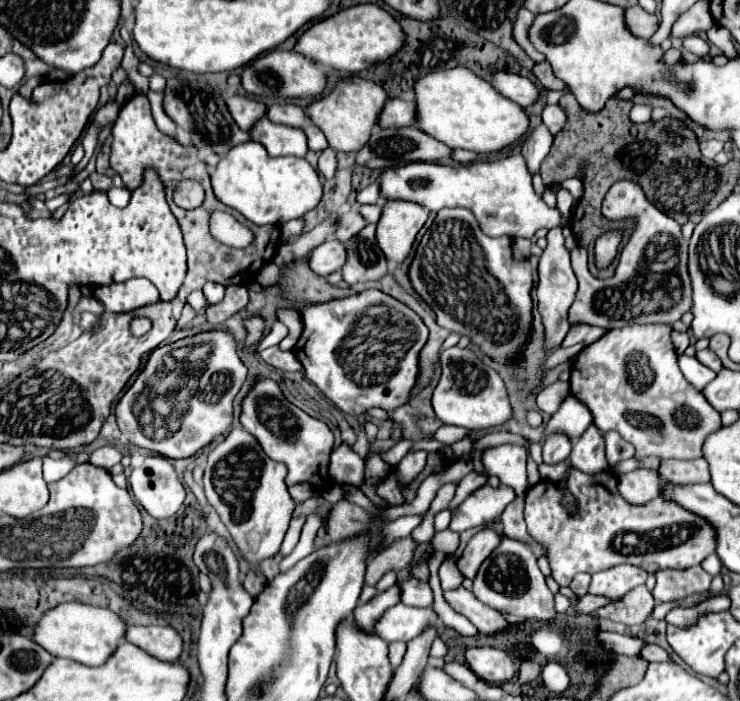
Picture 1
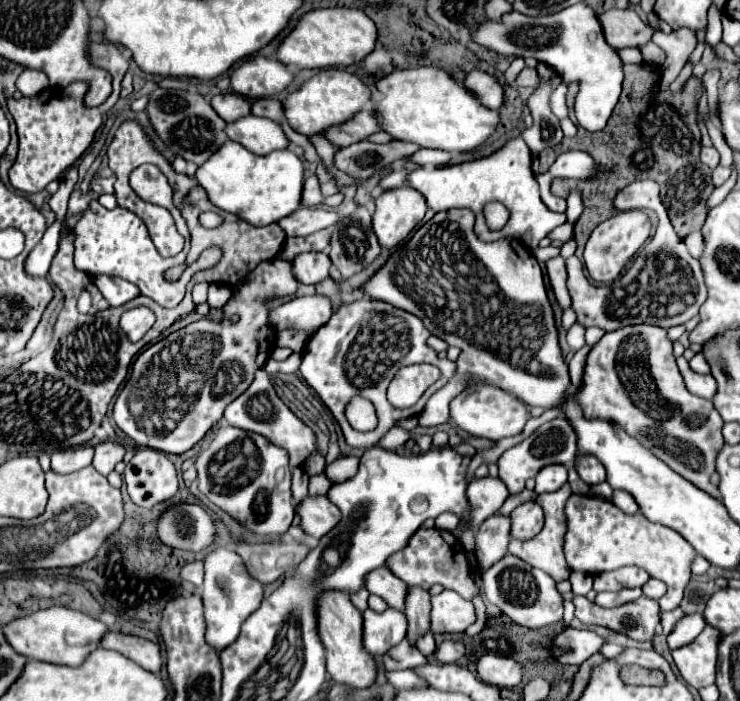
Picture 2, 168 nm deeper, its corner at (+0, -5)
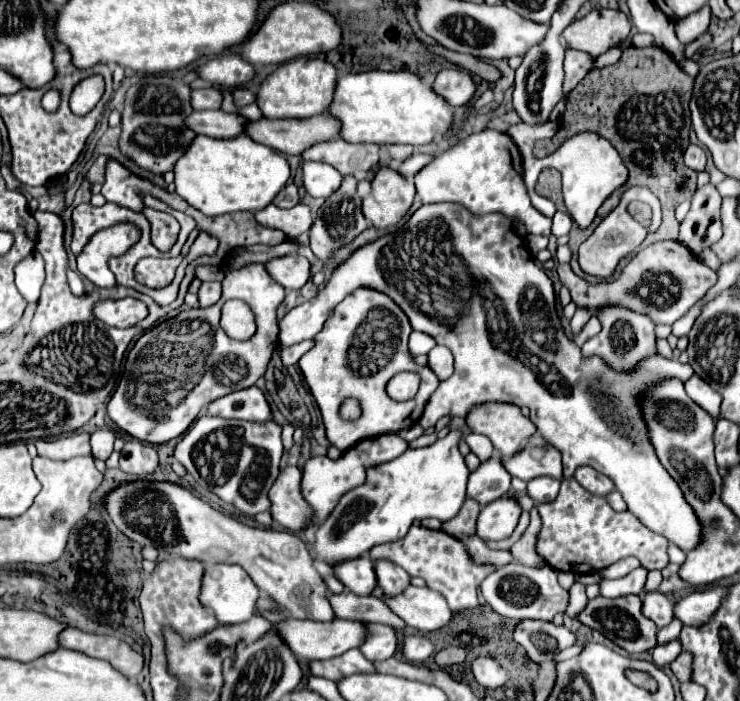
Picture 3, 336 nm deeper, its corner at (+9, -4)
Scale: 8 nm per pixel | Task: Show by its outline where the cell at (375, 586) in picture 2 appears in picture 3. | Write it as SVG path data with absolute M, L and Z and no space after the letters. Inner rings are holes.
M367 554L359 556L355 560L343 560L341 564L335 564L333 574L345 588L349 588L351 592L357 592L361 596L371 594L371 590L377 586L373 562L369 560Z

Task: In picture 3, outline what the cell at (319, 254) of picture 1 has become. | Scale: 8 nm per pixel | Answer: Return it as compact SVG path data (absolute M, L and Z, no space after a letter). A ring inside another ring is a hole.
M297 254L273 258L265 264L265 270L285 290L299 290L309 280L309 262Z

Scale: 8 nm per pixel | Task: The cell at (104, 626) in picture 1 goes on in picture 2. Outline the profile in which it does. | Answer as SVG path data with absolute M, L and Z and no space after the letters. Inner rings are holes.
M50 607L44 611L36 611L28 617L20 617L18 621L12 621L10 625L6 625L6 639L10 641L10 645L36 661L46 661L46 663L54 663L54 665L68 665L68 667L78 667L86 661L86 657L100 647L102 637L106 635L108 627L70 607Z

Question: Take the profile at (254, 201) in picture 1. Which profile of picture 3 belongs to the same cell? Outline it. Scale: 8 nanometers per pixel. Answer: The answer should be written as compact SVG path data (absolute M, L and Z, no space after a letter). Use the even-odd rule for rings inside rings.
M195 136L185 154L175 162L175 192L207 216L239 210L261 210L273 202L289 178L289 164L273 148L249 140L249 136L209 138Z

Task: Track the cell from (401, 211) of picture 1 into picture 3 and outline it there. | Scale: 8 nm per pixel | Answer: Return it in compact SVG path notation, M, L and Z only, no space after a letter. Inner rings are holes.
M381 166L373 180L371 192L362 202L362 212L377 230L395 226L411 208L415 198L415 186L409 178L401 176L393 168Z

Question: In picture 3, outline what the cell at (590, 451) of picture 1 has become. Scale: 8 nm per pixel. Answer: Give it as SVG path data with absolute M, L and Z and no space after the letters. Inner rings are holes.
M589 466L577 468L575 478L577 478L577 482L579 482L585 490L589 490L589 492L595 494L595 496L603 496L603 498L605 498L609 492L615 490L613 480L609 480L607 476L599 474L597 470L593 470L593 468L589 468Z

